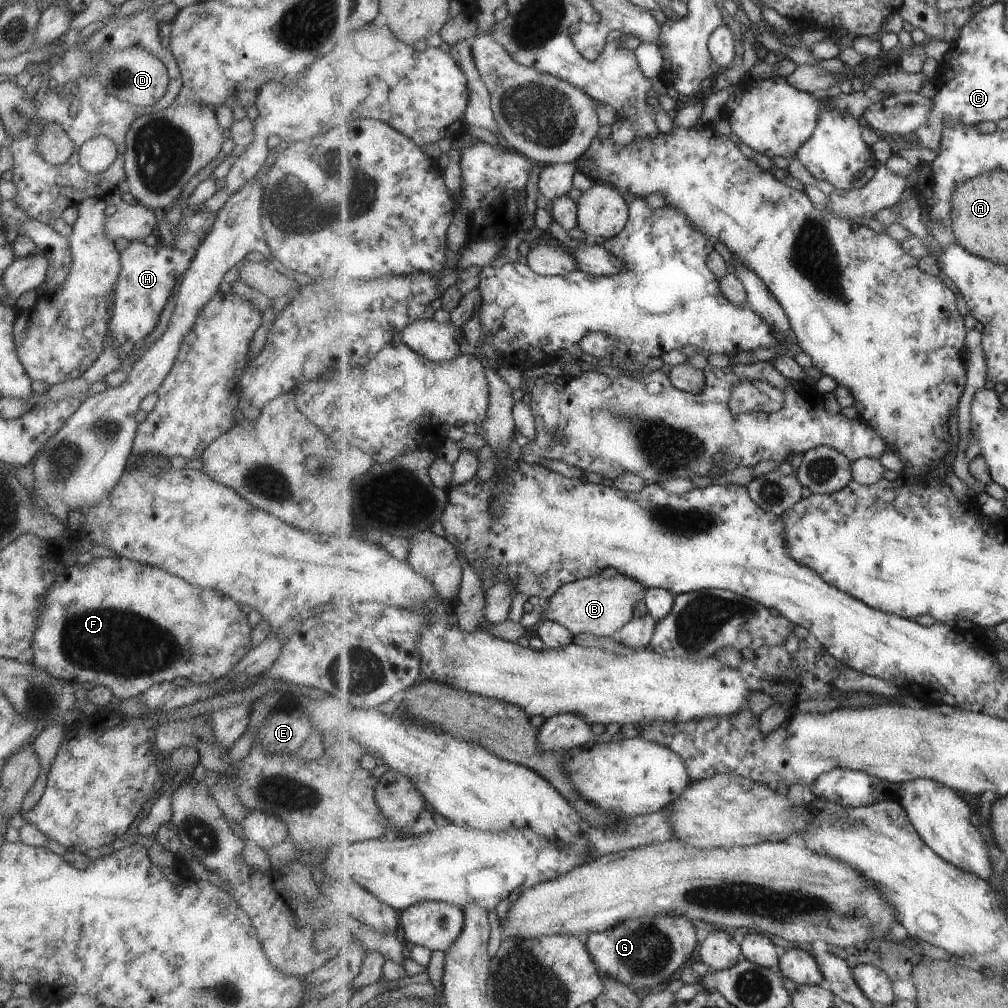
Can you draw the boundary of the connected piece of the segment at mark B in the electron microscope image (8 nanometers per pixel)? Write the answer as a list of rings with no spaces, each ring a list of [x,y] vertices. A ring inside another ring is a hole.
[[[619,572],[609,579],[599,575],[579,579],[563,585],[553,597],[548,598],[541,620],[546,618],[547,621],[561,623],[575,636],[589,633],[598,637],[612,637],[635,617],[635,605],[645,598],[648,590],[637,579]]]

